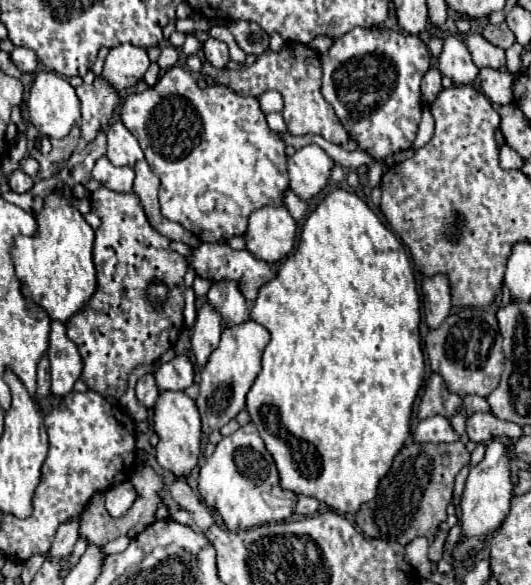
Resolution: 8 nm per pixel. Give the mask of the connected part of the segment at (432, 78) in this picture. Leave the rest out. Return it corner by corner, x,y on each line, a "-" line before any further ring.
430,68
430,72
426,72
426,76
422,78
422,100
426,104
432,104
436,100
436,96
440,94
440,90
442,90
440,78
442,78
442,74
436,68

